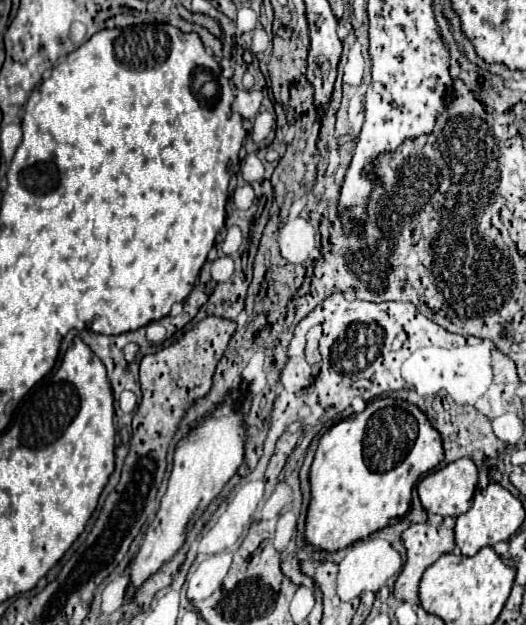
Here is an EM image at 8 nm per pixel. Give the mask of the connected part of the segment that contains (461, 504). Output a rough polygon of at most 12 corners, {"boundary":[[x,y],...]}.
{"boundary":[[463,457],[425,475],[427,513],[459,517],[471,507],[477,467]]}

